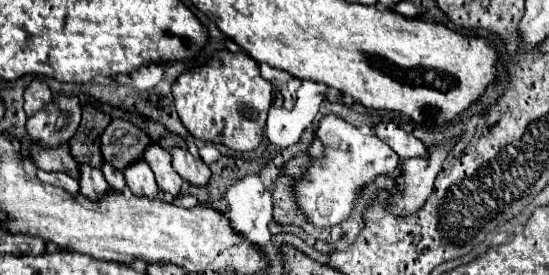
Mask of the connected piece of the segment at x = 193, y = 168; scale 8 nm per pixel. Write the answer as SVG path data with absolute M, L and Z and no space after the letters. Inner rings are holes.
M180 147L170 149L170 155L172 155L172 167L184 181L196 187L204 187L208 183L210 167L204 161L196 159L190 151L180 149Z

